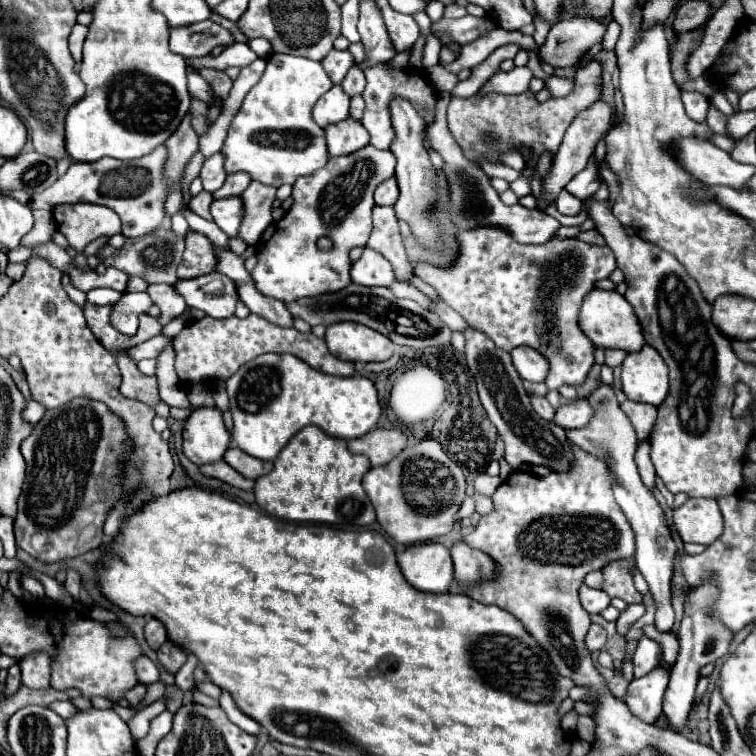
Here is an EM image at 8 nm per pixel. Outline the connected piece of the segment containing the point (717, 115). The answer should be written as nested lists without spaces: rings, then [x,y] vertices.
[[[710,105],[706,123],[708,123],[708,127],[710,127],[714,133],[726,135],[726,115],[722,115],[722,113],[720,113],[716,107],[712,107],[712,105]]]

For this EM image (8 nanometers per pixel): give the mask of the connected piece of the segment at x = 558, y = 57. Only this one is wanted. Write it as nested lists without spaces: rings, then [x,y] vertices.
[[[562,19],[538,47],[540,61],[552,67],[572,67],[580,55],[592,49],[606,33],[606,25],[596,19]]]

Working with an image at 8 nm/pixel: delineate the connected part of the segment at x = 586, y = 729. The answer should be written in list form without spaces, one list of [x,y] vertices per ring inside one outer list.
[[[579,715],[579,737],[582,740],[592,743],[595,737],[595,723],[589,716]]]

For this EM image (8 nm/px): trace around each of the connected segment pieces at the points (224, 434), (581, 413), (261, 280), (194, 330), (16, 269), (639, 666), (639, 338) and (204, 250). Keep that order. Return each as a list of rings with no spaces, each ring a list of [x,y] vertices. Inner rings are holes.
[[[218,407],[194,409],[186,419],[182,437],[184,455],[196,465],[220,461],[232,441]]]
[[[576,399],[556,409],[554,423],[564,429],[576,429],[576,427],[584,427],[590,421],[590,417],[592,417],[592,407],[588,405],[588,401]]]
[[[366,145],[364,149],[348,155],[348,157],[332,157],[326,167],[320,171],[298,177],[292,189],[292,207],[288,209],[286,217],[280,221],[272,221],[268,229],[262,233],[258,245],[256,245],[256,257],[258,263],[252,271],[254,285],[260,293],[274,297],[282,303],[294,303],[304,297],[318,297],[324,293],[338,293],[350,279],[350,267],[352,261],[348,257],[350,249],[354,247],[366,247],[366,241],[372,233],[372,207],[374,207],[374,189],[394,175],[396,157],[392,157],[390,151],[372,149],[372,145]],[[328,237],[332,241],[330,249],[320,249],[318,239]]]
[[[250,313],[246,319],[204,317],[200,321],[192,321],[182,329],[178,337],[174,337],[172,345],[176,351],[176,373],[182,383],[208,383],[214,379],[228,379],[240,365],[264,353],[292,353],[306,361],[310,367],[330,375],[354,375],[356,369],[354,363],[332,357],[332,353],[328,353],[326,341],[318,339],[314,333],[300,333],[294,327],[280,327],[254,313]]]
[[[22,261],[22,263],[8,263],[6,275],[8,275],[12,281],[20,281],[22,275],[24,275],[24,271],[26,271],[26,265],[28,265],[28,261]]]
[[[642,637],[638,641],[638,647],[634,651],[634,657],[632,657],[632,663],[634,663],[634,677],[644,677],[648,675],[652,669],[656,669],[656,657],[660,655],[662,647],[658,641],[654,639],[648,639],[648,637]]]
[[[592,289],[582,301],[582,307],[578,313],[578,325],[580,325],[582,333],[594,343],[594,347],[622,349],[626,353],[632,353],[632,351],[642,349],[642,345],[646,343],[642,327],[638,323],[638,317],[634,315],[630,303],[616,291]]]
[[[188,231],[186,233],[186,251],[178,269],[180,279],[200,277],[204,273],[212,273],[216,267],[216,253],[208,237]]]

